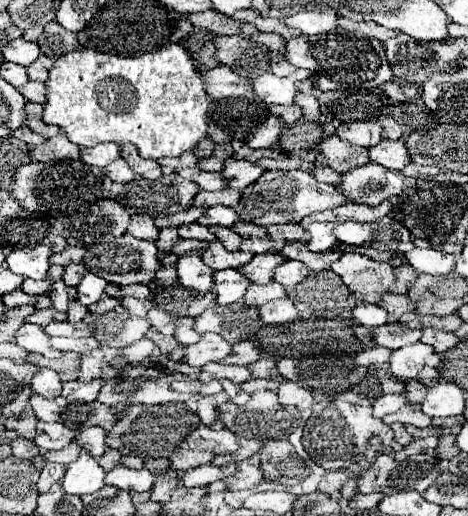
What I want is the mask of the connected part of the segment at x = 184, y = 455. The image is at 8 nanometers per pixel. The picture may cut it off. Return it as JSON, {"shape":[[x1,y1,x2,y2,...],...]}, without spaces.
{"shape":[[186,441,178,447,176,453,170,455,170,468,173,470,186,471,190,467,198,467,204,463,212,463,212,459,216,457,214,453,208,451,198,451,192,449,182,449,186,445]]}

